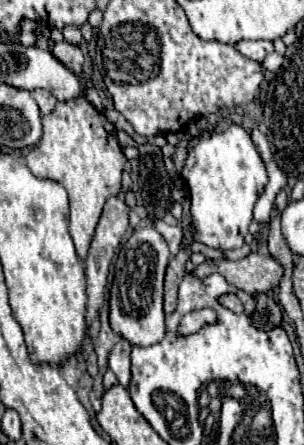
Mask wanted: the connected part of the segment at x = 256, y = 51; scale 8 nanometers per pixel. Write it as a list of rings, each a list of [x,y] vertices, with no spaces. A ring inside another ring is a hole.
[[[242,40],[236,44],[236,50],[250,58],[250,60],[256,60],[256,62],[262,62],[266,54],[270,54],[274,50],[272,42],[266,42],[266,40],[258,40],[258,42],[252,42],[252,40]]]

